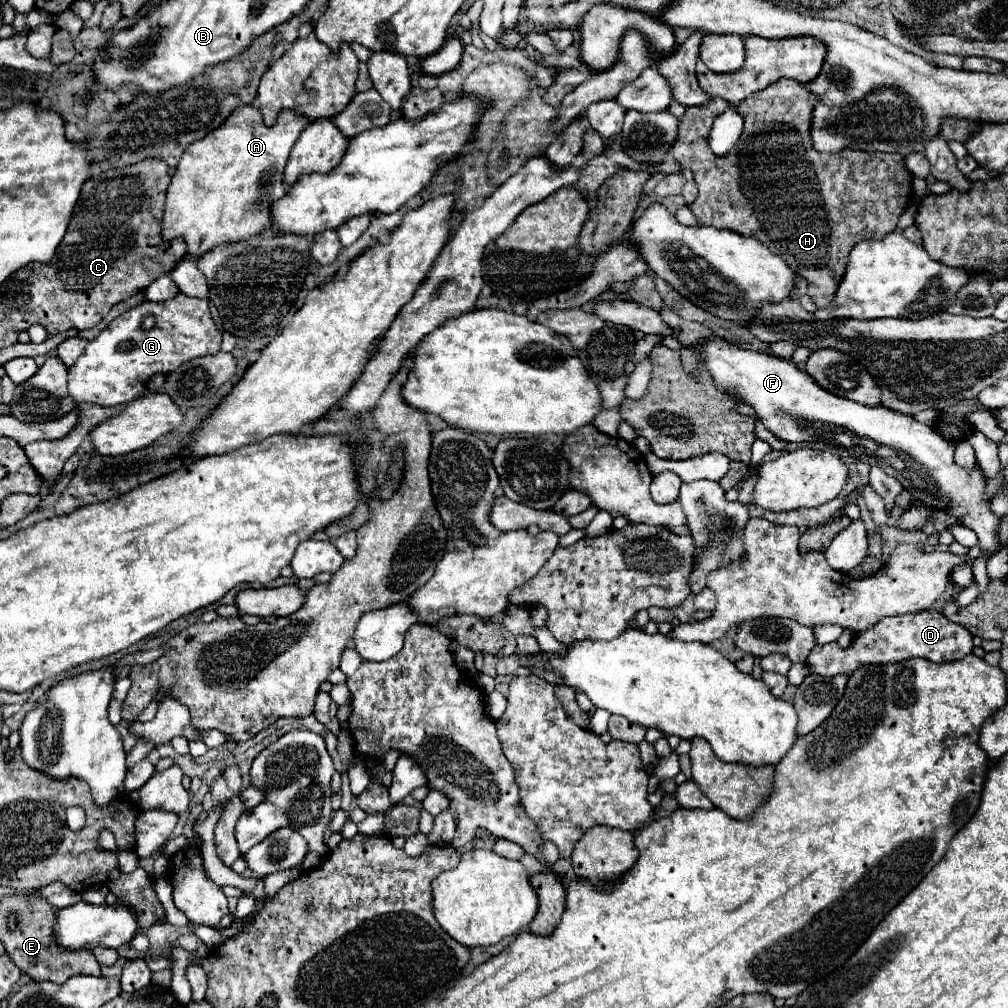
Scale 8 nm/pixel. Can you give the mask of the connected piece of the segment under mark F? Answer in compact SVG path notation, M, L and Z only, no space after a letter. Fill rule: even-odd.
M706 338L704 346L698 346L694 350L680 350L682 352L682 364L686 368L686 372L696 372L700 368L700 364L712 374L714 384L736 396L742 398L746 404L750 404L758 418L762 420L762 424L782 442L834 442L838 446L842 446L844 450L848 450L850 454L854 454L854 458L858 458L860 462L872 466L880 466L884 468L884 472L888 472L888 476L900 480L900 484L904 486L904 490L908 490L914 500L918 500L924 506L932 506L936 510L950 510L950 514L956 520L962 520L962 526L970 528L976 532L980 544L982 544L982 552L992 552L998 548L998 528L1002 518L996 516L990 510L990 496L986 492L986 480L984 480L984 472L980 472L978 464L974 464L974 468L960 468L954 462L954 444L948 444L948 440L944 440L932 426L926 426L922 422L918 422L914 416L906 416L900 412L892 412L890 408L884 406L862 406L854 400L844 400L840 396L834 396L830 392L826 392L824 388L816 386L816 382L804 374L802 370L796 368L796 364L784 360L784 358L776 358L772 354L760 354L760 352L750 352L750 350L742 350L730 342L726 342L724 338ZM700 352L706 352L706 356L700 360Z

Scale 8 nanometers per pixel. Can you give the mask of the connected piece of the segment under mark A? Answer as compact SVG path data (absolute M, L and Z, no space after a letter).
M242 106L236 108L236 112L232 112L232 116L228 116L228 120L220 128L192 142L184 150L166 194L166 210L162 224L164 240L184 238L188 250L186 256L188 260L194 260L200 258L204 252L210 252L218 244L248 240L250 236L258 236L266 228L270 228L270 204L284 198L284 194L288 192L284 184L286 160L306 124L308 120L304 120L304 116L298 116L292 110L282 110L278 122L268 128L264 126L262 112L258 108Z

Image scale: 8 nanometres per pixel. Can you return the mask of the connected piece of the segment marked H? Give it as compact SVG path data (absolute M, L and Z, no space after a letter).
M778 80L774 84L770 84L766 90L760 90L756 94L750 94L740 106L736 106L736 110L740 112L740 116L744 118L744 130L740 140L736 142L736 146L724 154L724 156L716 156L710 148L708 148L708 134L712 130L712 122L728 108L728 102L724 98L710 98L706 104L702 106L694 106L690 110L684 112L684 116L680 118L680 132L678 132L678 140L672 148L672 154L676 158L676 162L680 162L684 168L690 168L694 172L694 182L700 190L698 198L690 204L690 210L694 212L694 216L706 224L706 226L714 226L714 228L728 228L734 230L742 236L756 236L760 242L764 242L772 252L776 252L796 274L800 274L802 278L808 280L808 296L812 298L812 302L818 308L826 308L832 302L832 296L836 296L836 284L840 284L842 276L844 276L844 268L848 264L848 254L852 252L852 248L864 240L876 240L876 238L884 238L886 234L896 230L898 218L904 212L904 208L908 206L908 202L912 200L912 174L908 172L908 168L904 166L904 158L900 154L884 154L884 152L860 152L860 150L850 150L844 148L836 154L822 154L816 152L812 148L812 140L810 140L810 118L812 118L812 108L816 104L816 96L810 94L802 84L794 82L794 80Z

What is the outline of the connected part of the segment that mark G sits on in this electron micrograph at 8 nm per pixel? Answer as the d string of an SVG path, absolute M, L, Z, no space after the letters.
M176 294L166 302L140 302L132 310L114 318L88 346L84 354L76 360L74 366L68 368L68 392L76 404L92 402L100 406L116 406L130 402L144 394L146 382L156 374L168 374L176 370L180 364L206 354L216 354L220 350L222 334L218 332L214 320L210 318L208 300L206 298L190 298L186 294Z

